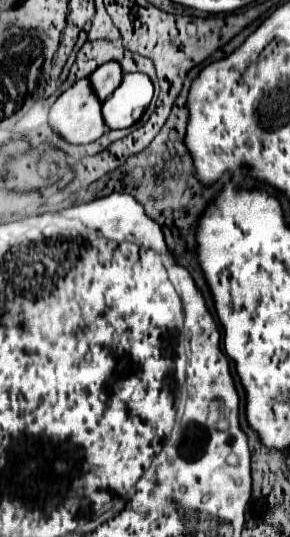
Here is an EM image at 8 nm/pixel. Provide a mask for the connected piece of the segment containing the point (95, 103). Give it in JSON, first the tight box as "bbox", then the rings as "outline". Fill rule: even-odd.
{"bbox":[48,79,106,145],"outline":[[[88,79],[76,81],[50,107],[48,125],[64,141],[72,145],[86,145],[106,133],[100,101],[92,93]]]}

